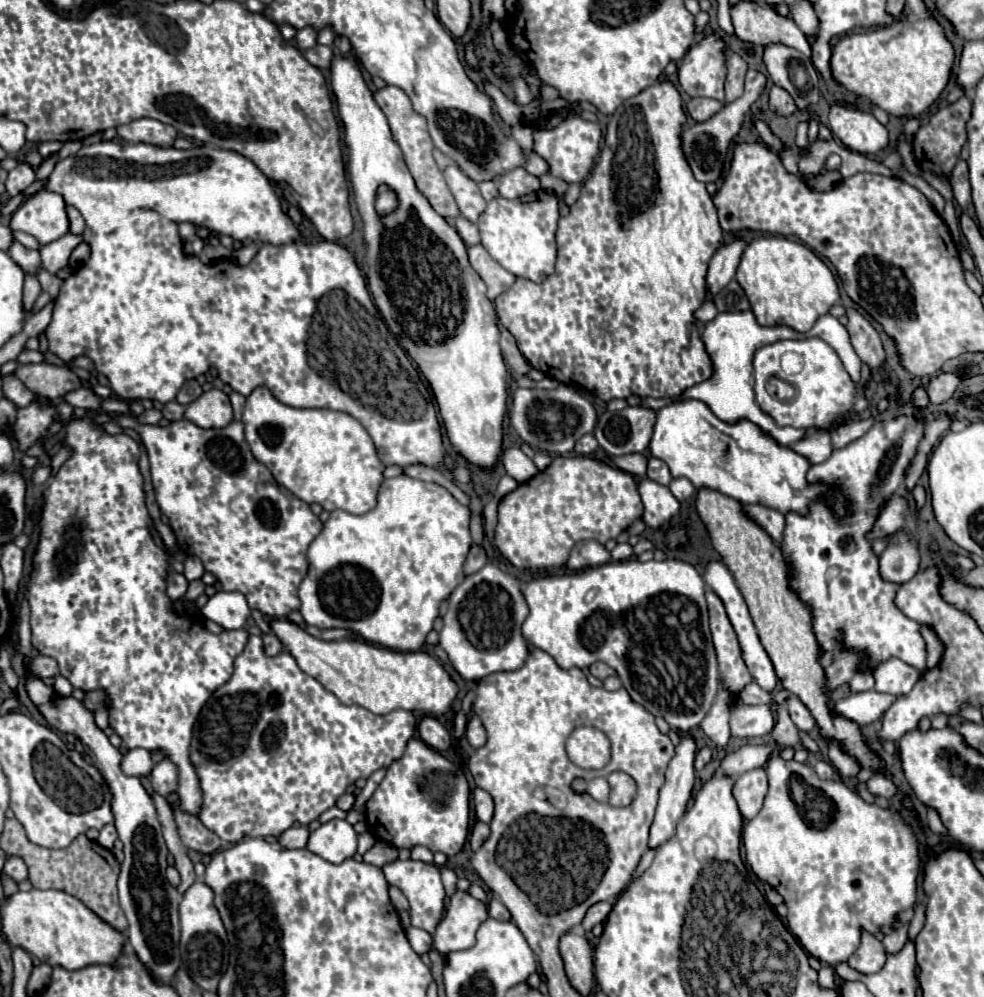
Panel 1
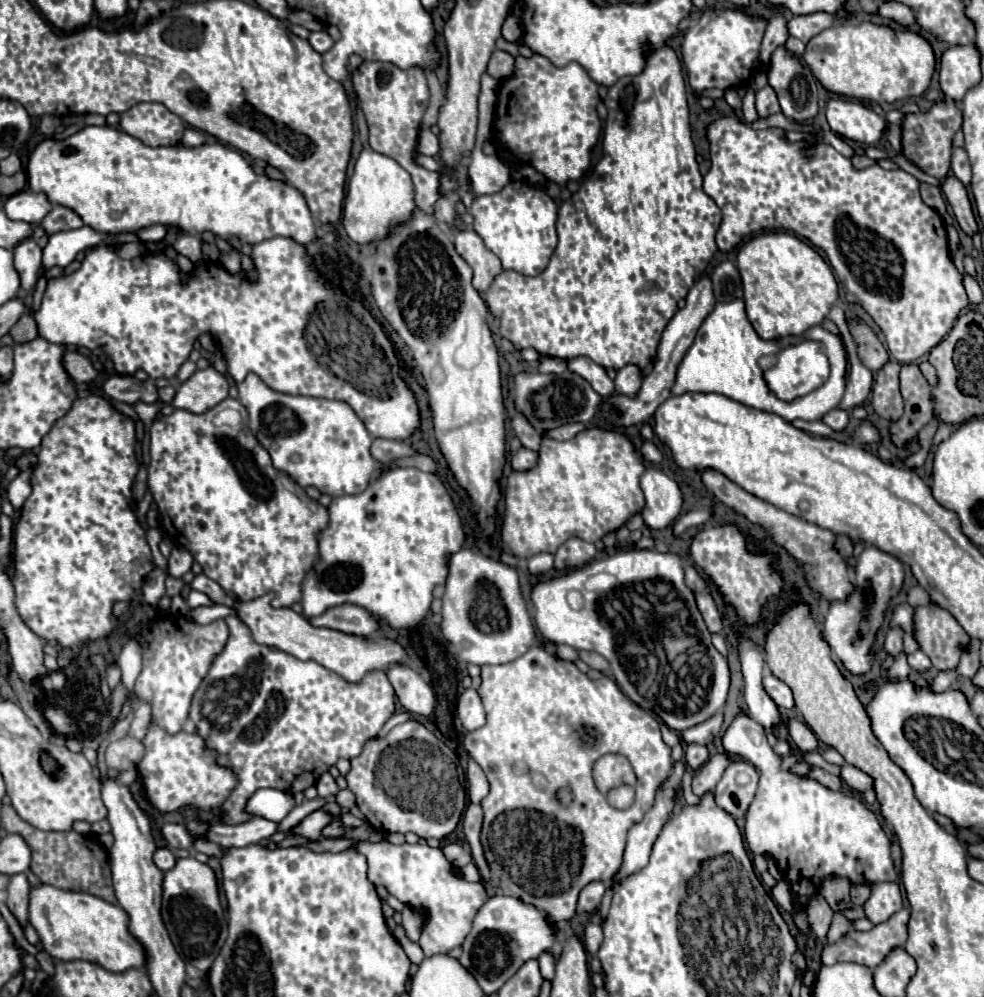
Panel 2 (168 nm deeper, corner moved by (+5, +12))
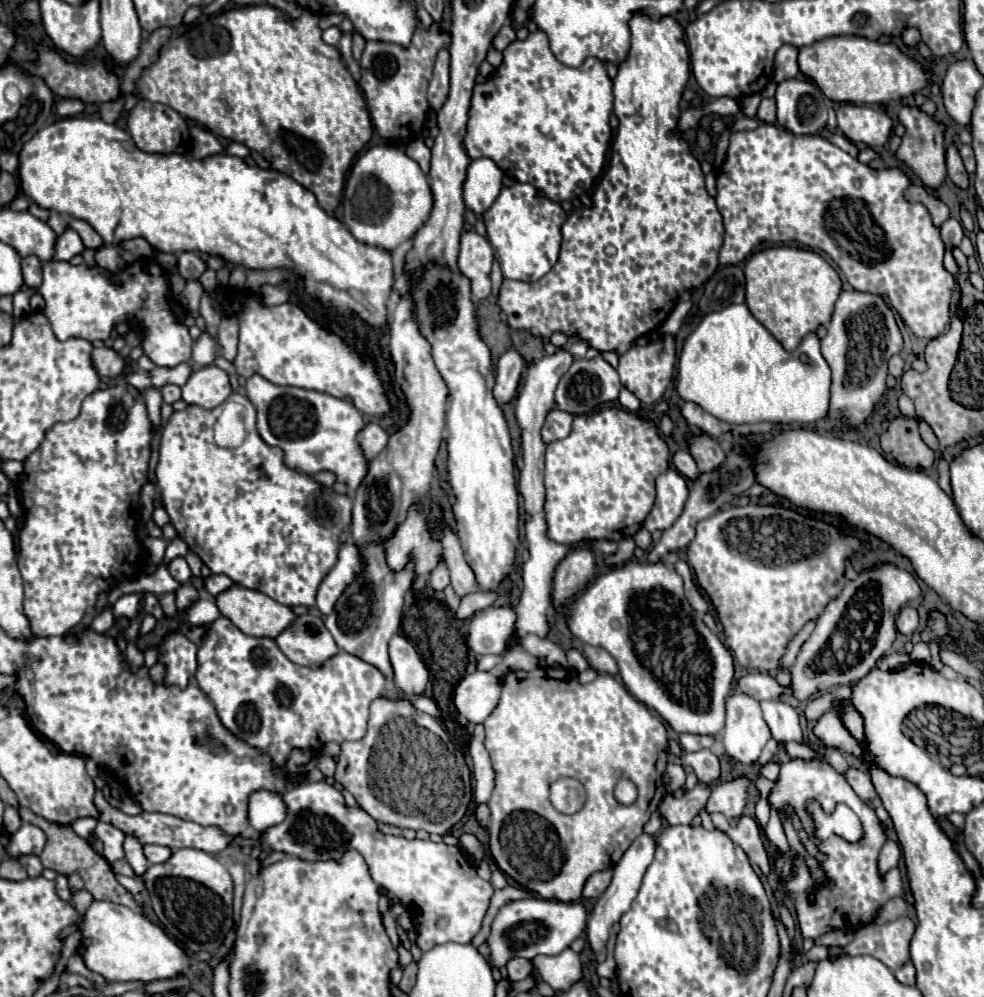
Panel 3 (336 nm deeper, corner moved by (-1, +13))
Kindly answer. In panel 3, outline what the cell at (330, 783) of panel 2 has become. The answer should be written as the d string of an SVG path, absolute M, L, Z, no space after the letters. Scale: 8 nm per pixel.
M326 781L304 783L284 793L286 817L282 823L266 827L258 841L262 847L282 851L304 861L338 861L348 849L362 853L372 879L386 887L416 919L416 945L428 951L436 945L454 941L470 943L482 927L494 887L478 877L474 863L460 847L384 835L376 821L360 807L346 807L344 797Z

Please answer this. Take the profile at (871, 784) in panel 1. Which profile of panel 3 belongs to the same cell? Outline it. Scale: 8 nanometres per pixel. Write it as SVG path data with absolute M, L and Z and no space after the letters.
M848 769L844 777L846 777L846 781L850 783L850 787L856 791L856 795L858 795L862 801L872 801L872 799L876 797L872 779L870 779L868 773L864 773L864 771L860 771L860 769Z

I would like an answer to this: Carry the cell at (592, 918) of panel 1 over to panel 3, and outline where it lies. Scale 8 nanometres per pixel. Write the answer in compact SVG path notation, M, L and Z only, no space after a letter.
M604 869L604 871L598 871L598 873L592 873L584 885L584 891L582 895L586 899L592 899L592 897L600 897L606 887L610 885L610 879L612 879L612 869Z

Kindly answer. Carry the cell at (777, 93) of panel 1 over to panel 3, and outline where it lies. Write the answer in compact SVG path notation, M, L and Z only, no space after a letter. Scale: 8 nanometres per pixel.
M762 99L756 117L758 117L760 121L772 125L772 123L776 121L776 101L774 101L774 99Z

